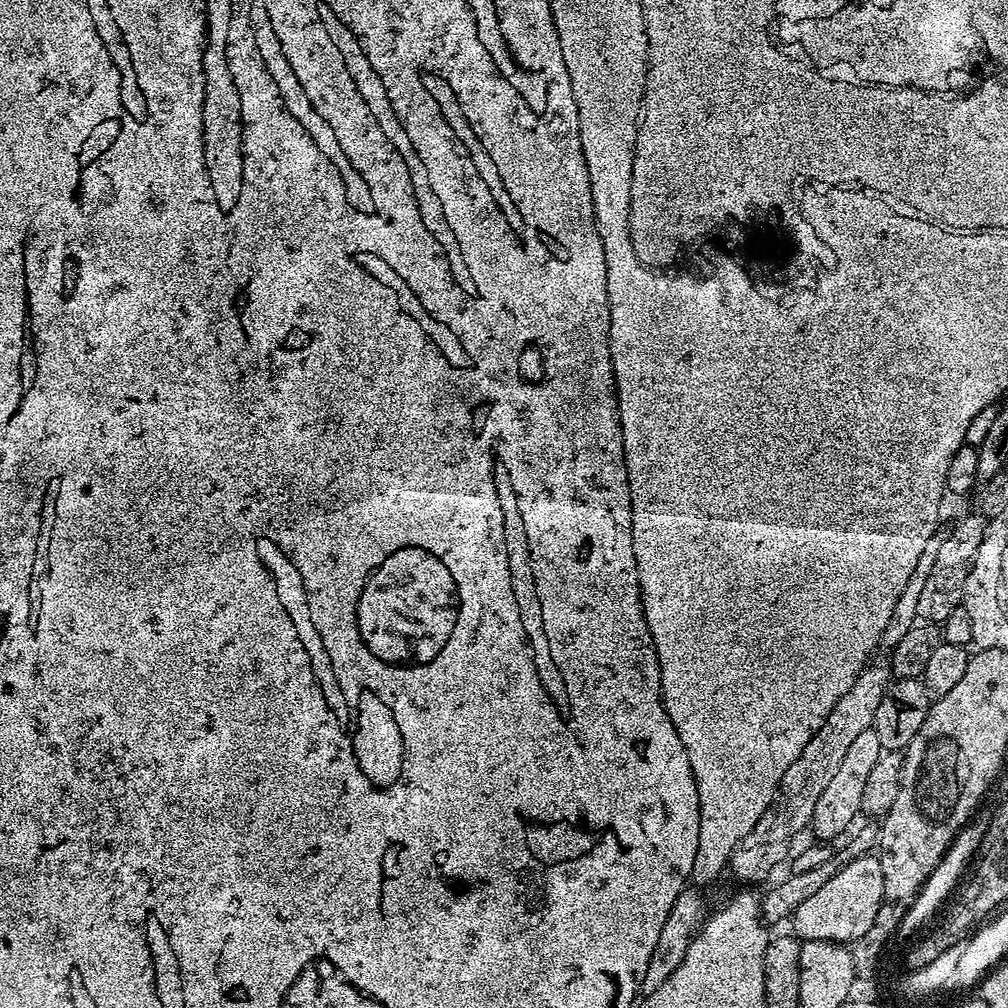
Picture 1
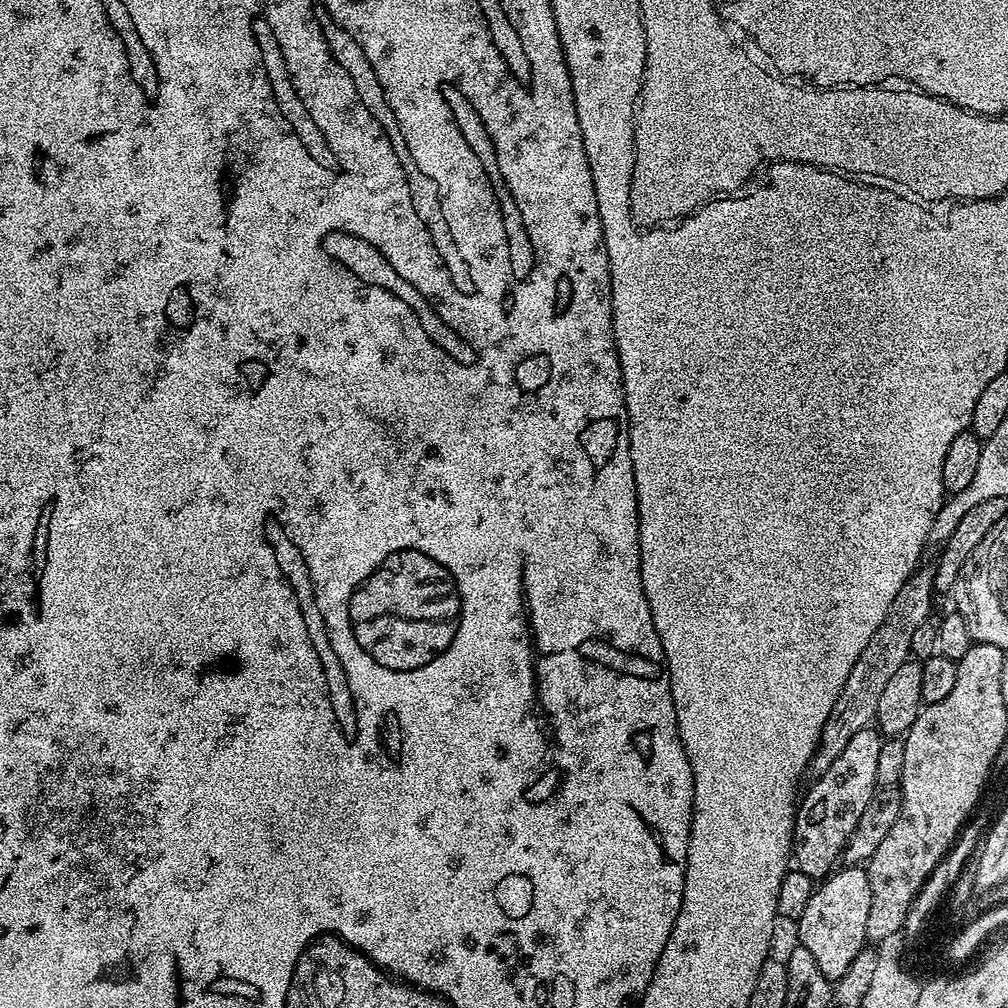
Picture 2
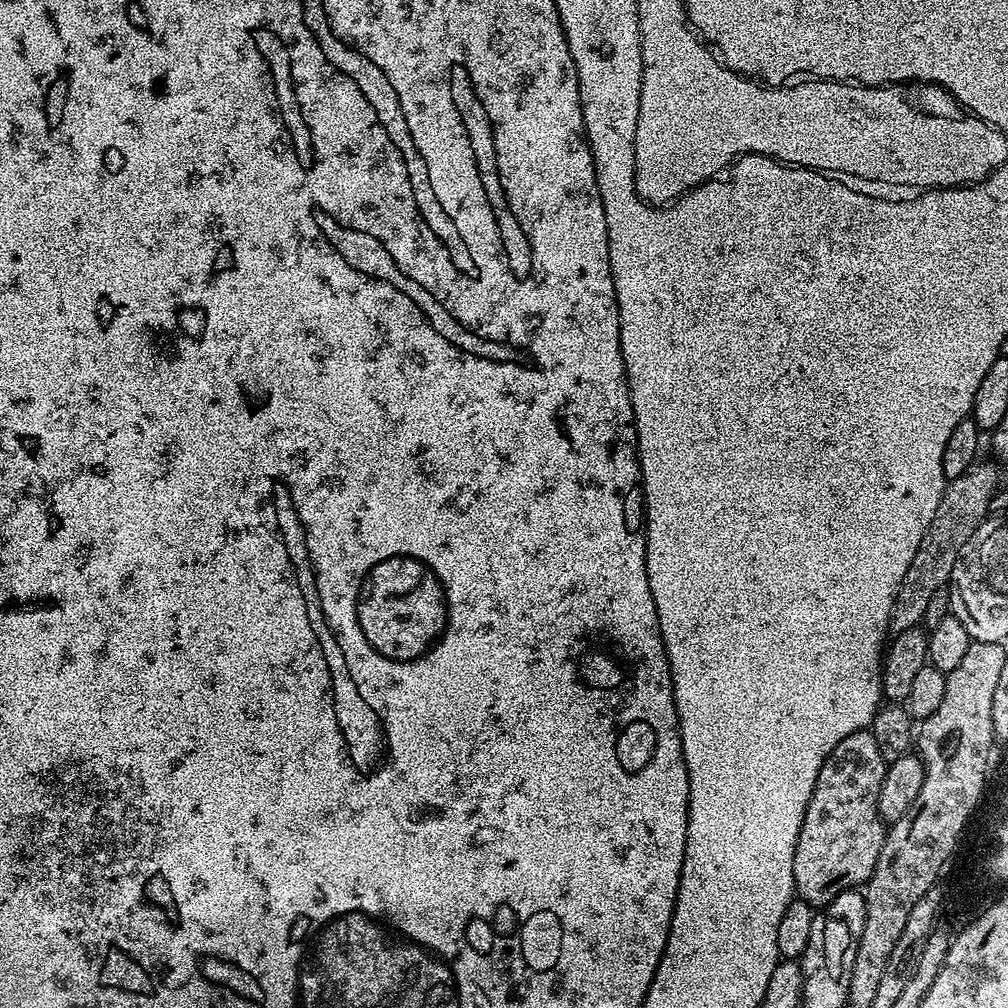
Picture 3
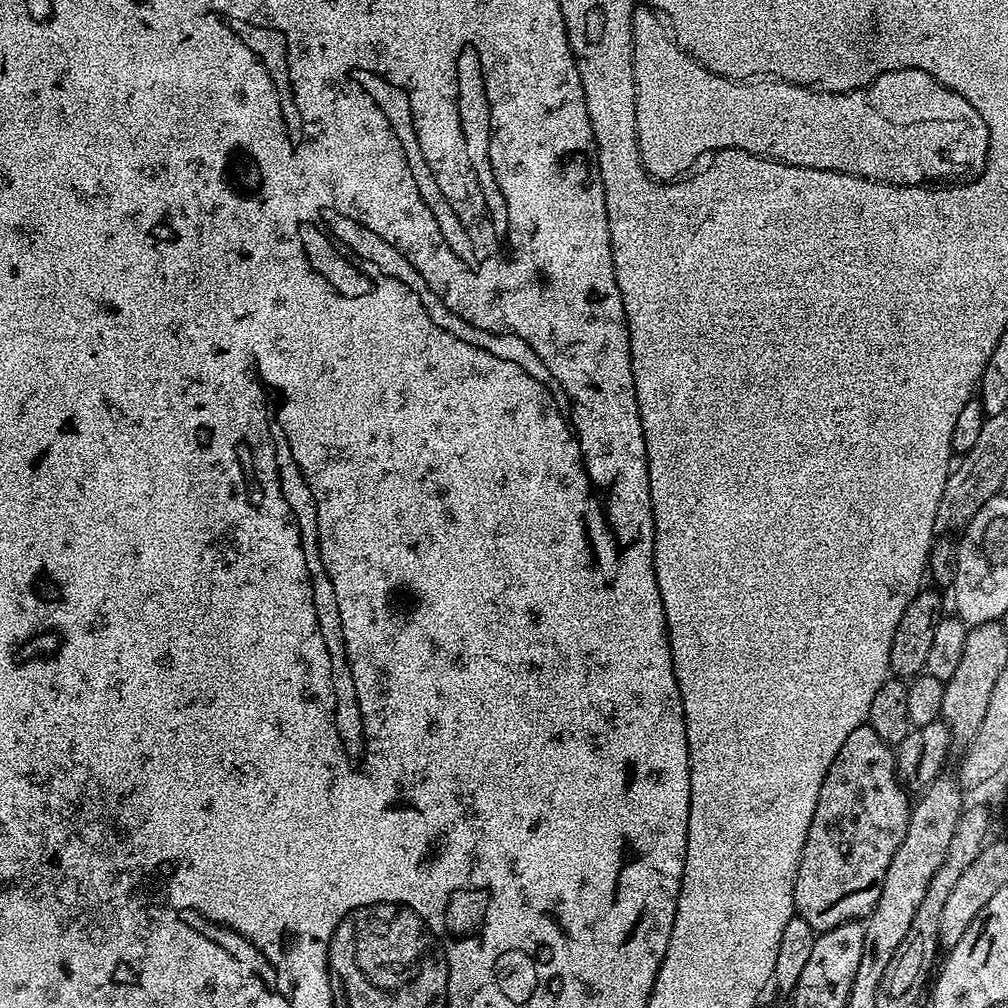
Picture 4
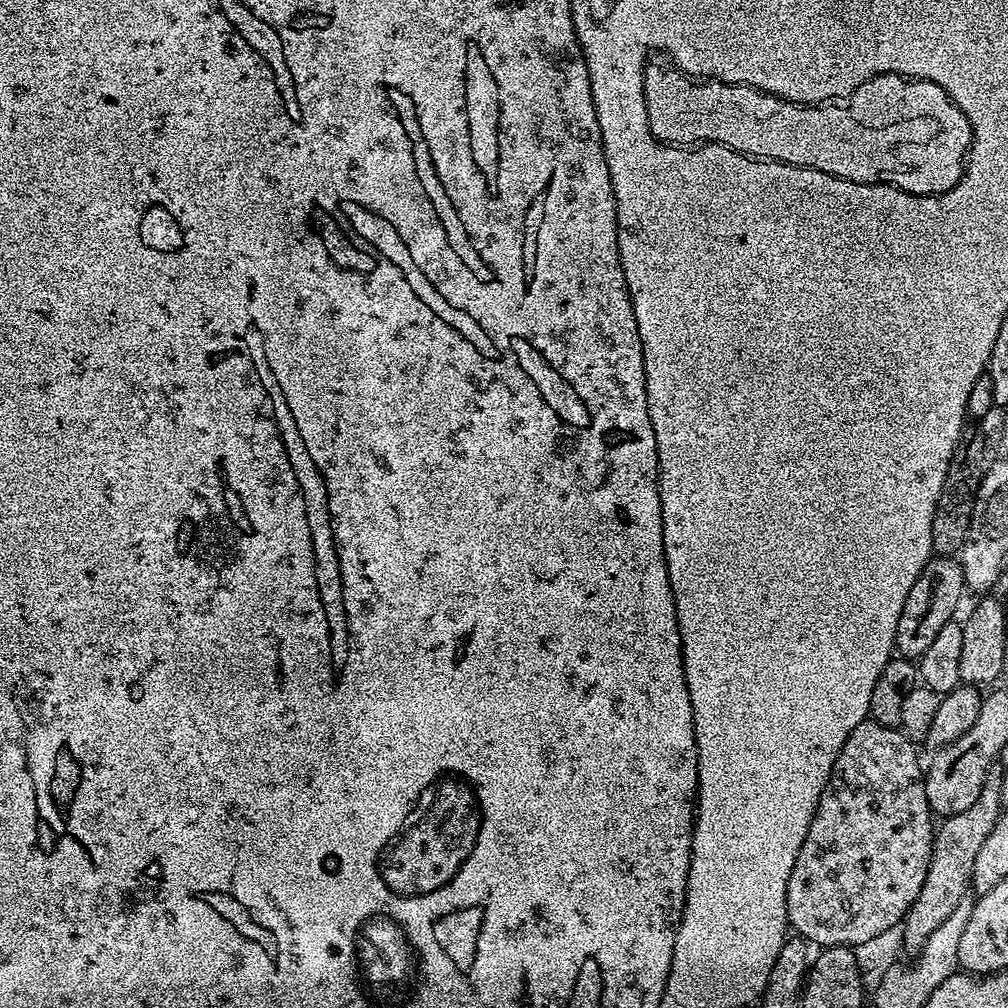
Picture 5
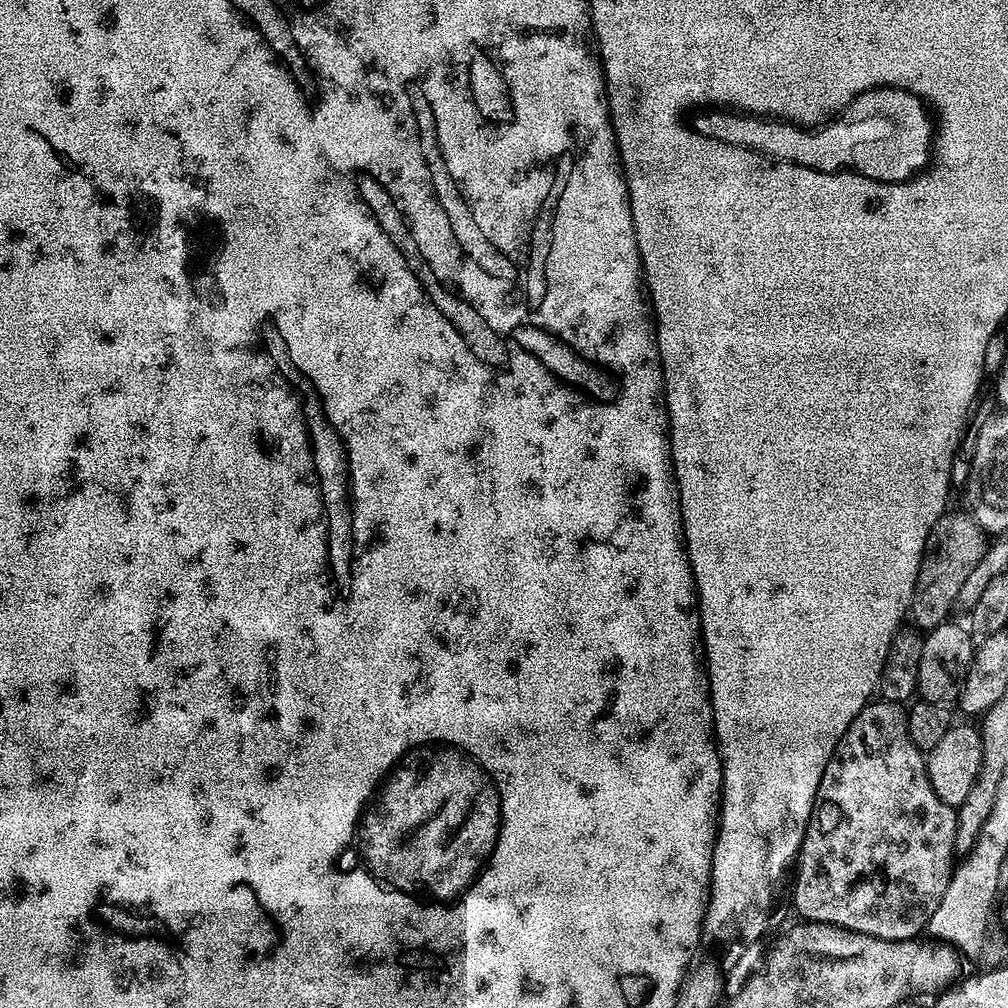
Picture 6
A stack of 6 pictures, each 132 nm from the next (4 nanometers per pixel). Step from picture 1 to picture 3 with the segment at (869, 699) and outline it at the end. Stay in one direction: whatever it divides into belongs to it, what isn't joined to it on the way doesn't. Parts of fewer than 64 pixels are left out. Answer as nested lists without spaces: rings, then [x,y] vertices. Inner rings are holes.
[[[975,462],[964,474],[945,483],[934,522],[930,522],[930,530],[926,530],[926,538],[922,538],[922,546],[918,546],[918,554],[914,554],[914,562],[910,562],[906,578],[902,578],[902,586],[898,586],[896,601],[888,619],[889,629],[893,633],[905,632],[907,628],[917,627],[923,621],[934,590],[945,587],[951,581],[954,562],[958,562],[962,546],[970,542],[970,534],[974,534],[974,530],[978,530],[978,526],[989,515],[992,496],[1000,487],[999,470],[992,464],[982,462]]]

